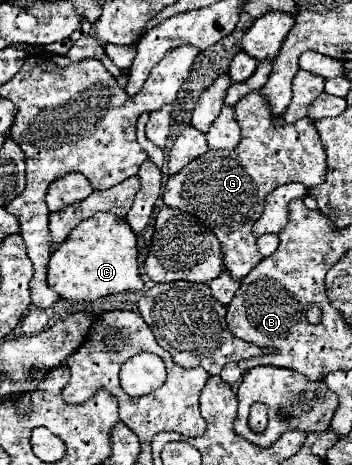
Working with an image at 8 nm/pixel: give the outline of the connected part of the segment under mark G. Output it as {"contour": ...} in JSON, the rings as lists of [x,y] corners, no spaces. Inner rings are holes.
{"contour":[[[249,92],[243,96],[243,100],[235,104],[235,112],[241,128],[239,144],[223,154],[195,158],[181,172],[171,174],[163,190],[163,202],[197,216],[209,226],[221,242],[225,268],[235,280],[241,280],[263,260],[251,226],[263,212],[265,196],[273,188],[289,182],[301,182],[307,188],[315,188],[323,184],[327,166],[325,150],[309,118],[287,124],[271,112],[271,106],[261,92]]]}

